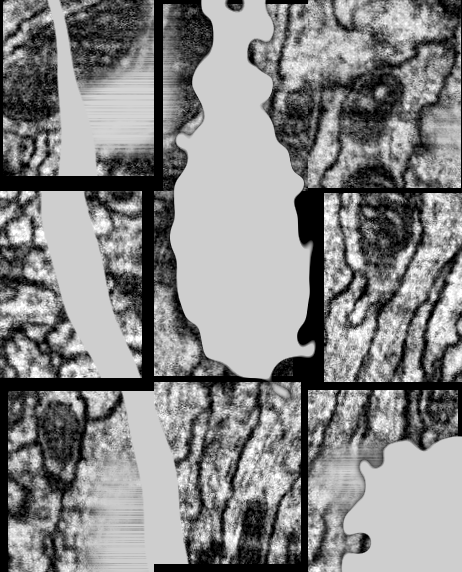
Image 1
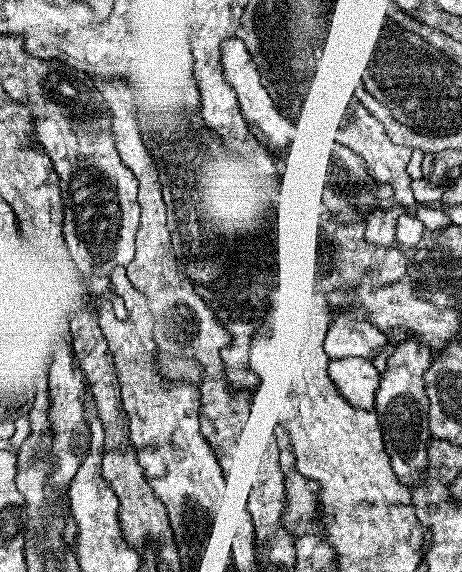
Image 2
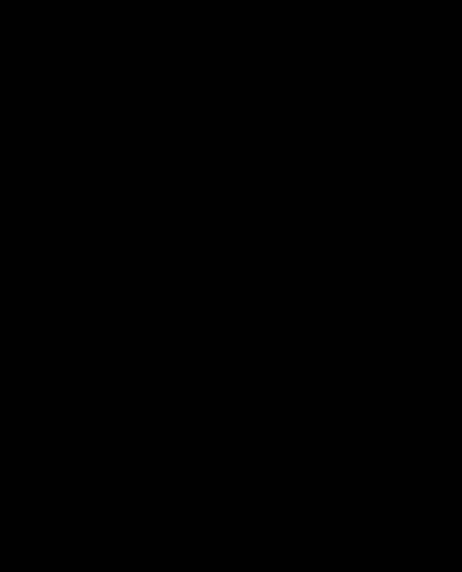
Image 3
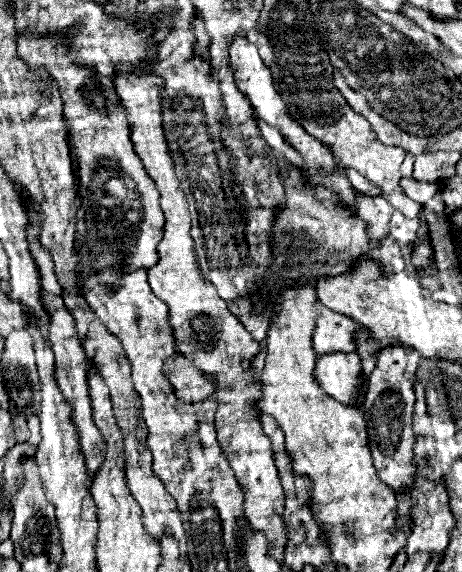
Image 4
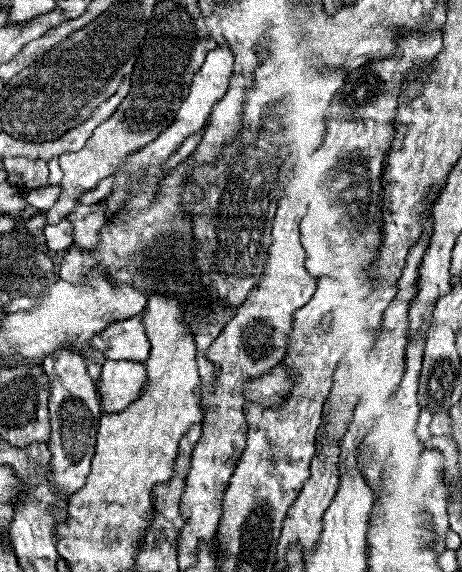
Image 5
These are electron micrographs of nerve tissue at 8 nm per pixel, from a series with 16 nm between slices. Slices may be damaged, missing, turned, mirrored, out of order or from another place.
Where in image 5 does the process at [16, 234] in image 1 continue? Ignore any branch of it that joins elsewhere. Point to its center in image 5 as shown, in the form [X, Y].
[60, 238]

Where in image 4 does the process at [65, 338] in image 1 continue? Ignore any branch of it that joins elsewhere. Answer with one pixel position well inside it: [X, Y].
[332, 333]

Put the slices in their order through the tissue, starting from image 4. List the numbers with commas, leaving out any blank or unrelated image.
4, 5, 2, 1

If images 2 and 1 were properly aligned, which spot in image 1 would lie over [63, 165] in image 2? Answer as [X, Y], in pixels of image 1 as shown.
[396, 164]

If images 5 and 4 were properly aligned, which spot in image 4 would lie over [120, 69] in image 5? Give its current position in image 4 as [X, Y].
[343, 62]

